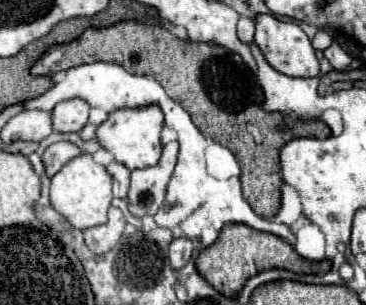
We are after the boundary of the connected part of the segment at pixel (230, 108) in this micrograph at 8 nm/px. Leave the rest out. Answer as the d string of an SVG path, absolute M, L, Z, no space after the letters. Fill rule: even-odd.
M117 22L113 26L107 28L87 28L77 40L69 42L69 44L57 44L53 48L49 48L31 68L33 76L51 76L59 70L69 70L73 66L81 66L87 62L113 62L123 66L125 70L133 72L133 74L153 74L159 84L165 88L165 92L179 102L191 116L193 124L209 138L213 138L215 142L227 146L237 162L241 164L241 184L243 184L243 196L245 200L251 204L251 208L259 214L259 216L275 216L281 204L281 166L279 166L279 152L281 148L293 140L293 138L329 138L331 130L325 122L321 120L291 120L285 114L279 112L267 112L263 108L263 90L257 84L257 80L251 76L251 70L239 66L233 60L233 54L219 46L219 44L205 44L205 42L191 42L191 40L181 40L175 34L171 34L169 30L161 28L161 26L147 26L143 22Z

